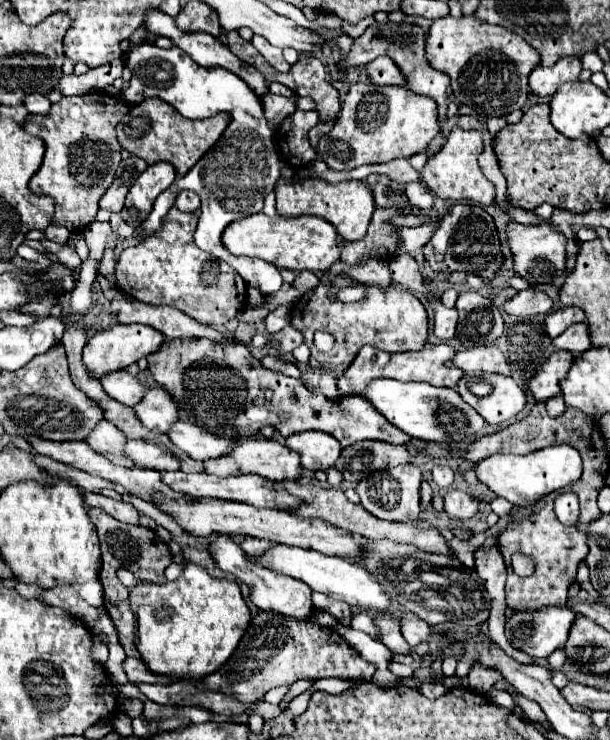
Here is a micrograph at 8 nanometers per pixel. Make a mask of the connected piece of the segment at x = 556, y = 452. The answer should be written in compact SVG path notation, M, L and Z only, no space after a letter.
M565 444L547 446L537 452L519 456L519 454L497 454L487 460L477 462L477 478L489 486L497 496L509 500L515 506L529 506L539 502L551 492L557 492L581 478L581 456L575 448Z

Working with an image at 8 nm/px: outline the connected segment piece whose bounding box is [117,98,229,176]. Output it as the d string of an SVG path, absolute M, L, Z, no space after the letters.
M147 98L141 104L133 106L129 114L121 118L121 122L117 124L117 138L127 152L143 158L147 164L163 160L175 166L177 176L183 176L219 140L227 124L229 114L217 114L207 120L189 120L183 118L167 102L161 102L159 98Z

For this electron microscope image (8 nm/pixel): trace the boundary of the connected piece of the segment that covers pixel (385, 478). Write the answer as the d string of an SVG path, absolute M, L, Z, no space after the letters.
M401 464L391 470L381 470L369 474L369 478L357 484L357 494L361 498L361 506L369 510L373 516L383 520L395 522L415 522L419 520L421 506L419 506L419 486L421 486L421 472L417 466Z

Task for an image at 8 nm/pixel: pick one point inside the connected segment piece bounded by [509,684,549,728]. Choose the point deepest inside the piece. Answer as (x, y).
(532, 709)

